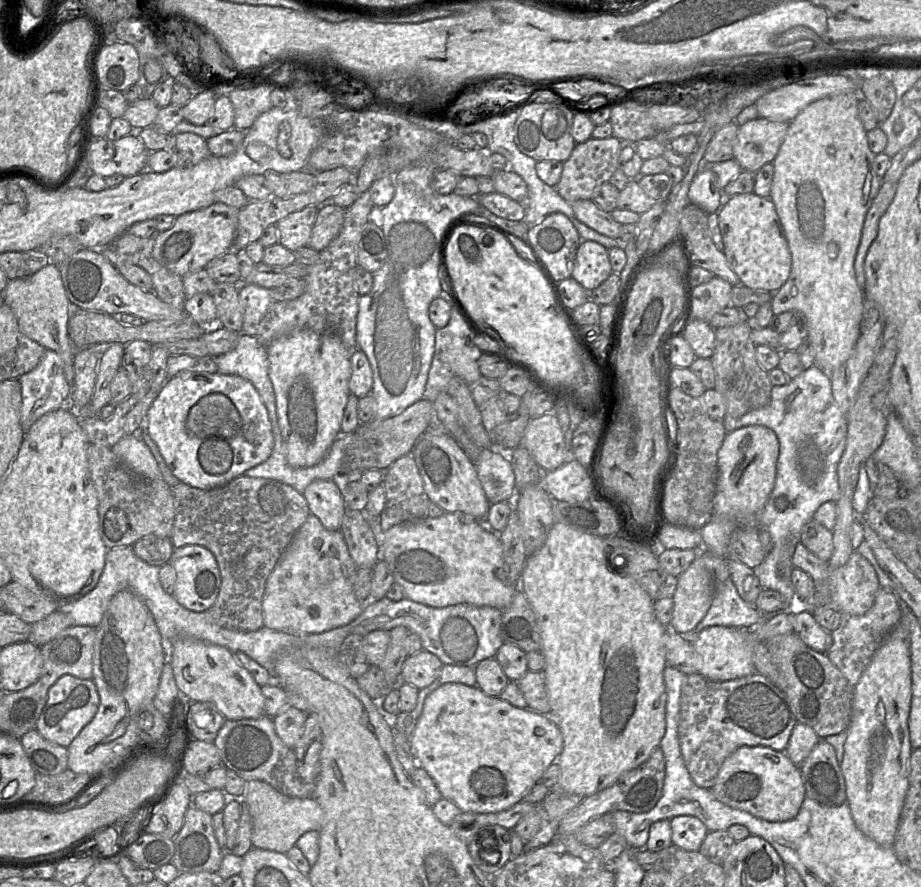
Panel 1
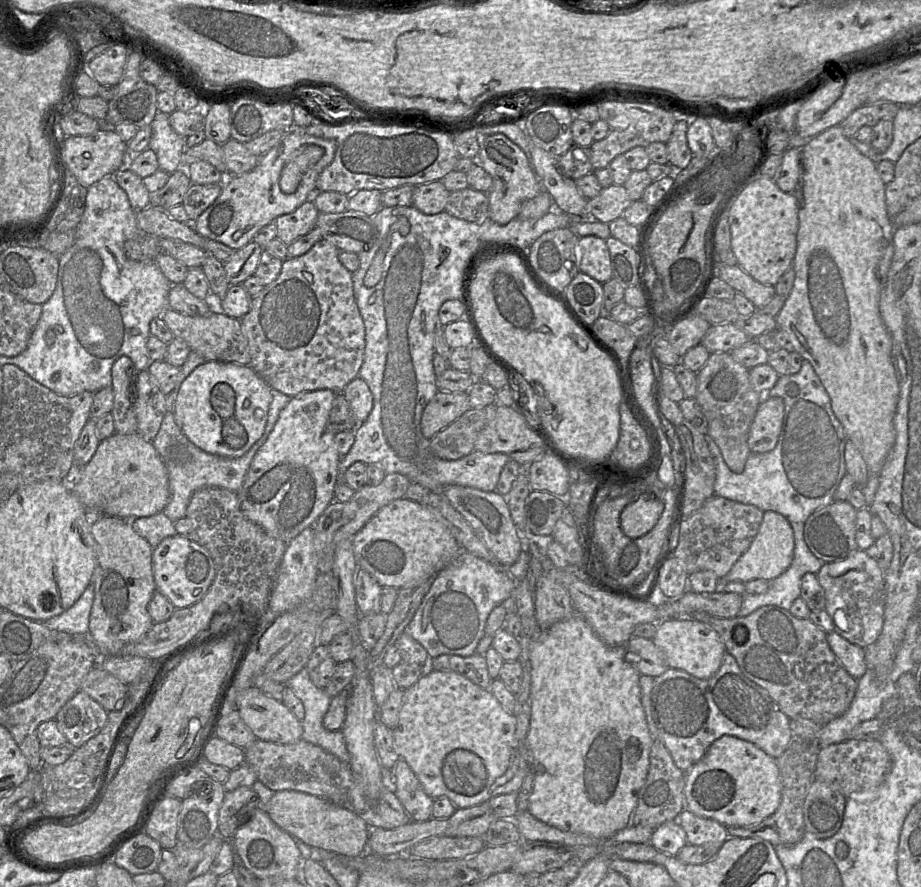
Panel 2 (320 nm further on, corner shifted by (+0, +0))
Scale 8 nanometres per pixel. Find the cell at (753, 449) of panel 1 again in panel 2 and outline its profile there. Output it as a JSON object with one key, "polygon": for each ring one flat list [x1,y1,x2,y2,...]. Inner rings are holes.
{"polygon":[[762,398,748,433,750,452,766,453,775,448,781,432,783,416,782,398]]}

